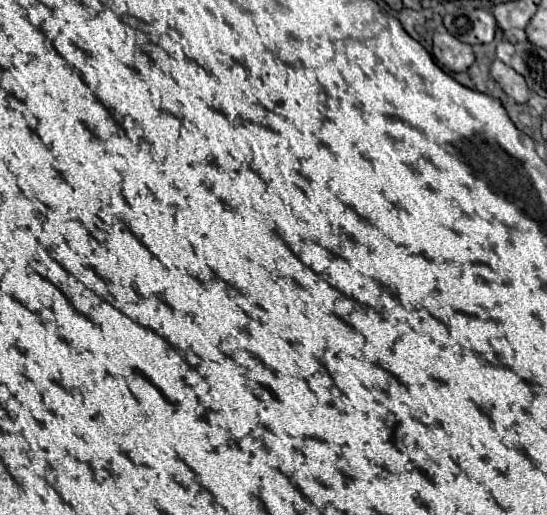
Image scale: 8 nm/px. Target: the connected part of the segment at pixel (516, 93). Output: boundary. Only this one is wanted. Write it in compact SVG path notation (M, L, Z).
M494 61L490 67L492 77L498 81L498 85L502 87L502 91L512 97L516 103L526 103L530 97L530 89L524 81L522 75L518 75L514 69L510 69L508 65L504 65L502 61Z

